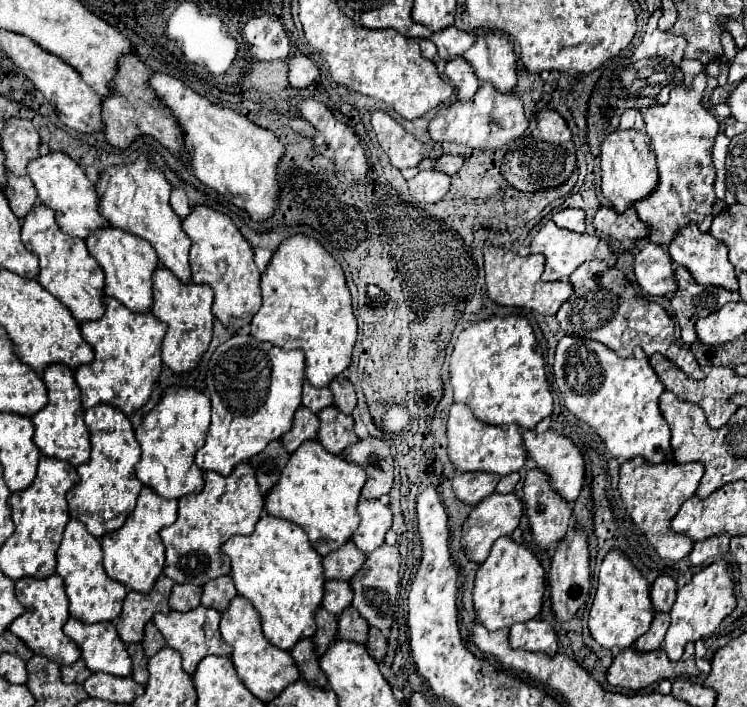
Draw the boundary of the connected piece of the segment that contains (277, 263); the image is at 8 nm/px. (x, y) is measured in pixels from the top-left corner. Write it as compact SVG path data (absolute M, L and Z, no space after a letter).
M305 233L283 239L261 275L263 305L251 319L251 335L283 349L303 349L305 375L315 387L327 387L351 363L357 321L341 265Z

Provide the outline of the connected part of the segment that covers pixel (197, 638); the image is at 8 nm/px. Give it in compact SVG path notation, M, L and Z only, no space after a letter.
M201 605L197 609L187 611L187 613L169 611L169 613L155 613L153 615L153 623L157 625L161 635L165 637L167 645L181 653L183 669L189 675L193 675L193 671L197 669L197 663L203 657L207 657L207 655L229 655L231 653L231 647L219 635L219 619L221 619L219 611L207 609L207 607L201 607Z

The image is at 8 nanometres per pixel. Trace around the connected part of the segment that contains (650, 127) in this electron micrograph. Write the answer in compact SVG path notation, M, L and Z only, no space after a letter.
M703 71L699 77L695 77L695 87L675 87L671 91L669 103L653 105L643 113L645 133L649 135L651 147L657 157L659 183L657 189L649 197L637 201L633 209L637 211L639 219L647 225L647 239L663 247L673 241L677 229L683 229L689 223L697 223L703 225L703 231L707 231L713 221L711 209L717 197L713 189L715 167L711 159L711 147L719 131L719 123L701 103L705 91L705 77L707 73Z

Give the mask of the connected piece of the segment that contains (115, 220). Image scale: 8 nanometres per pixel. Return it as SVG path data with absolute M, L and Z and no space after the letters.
M141 155L135 163L115 165L103 171L95 183L99 197L99 213L119 229L125 229L153 245L159 261L171 269L181 281L191 281L189 271L189 247L191 239L181 229L179 215L169 205L171 185L163 171L151 163L151 155Z

